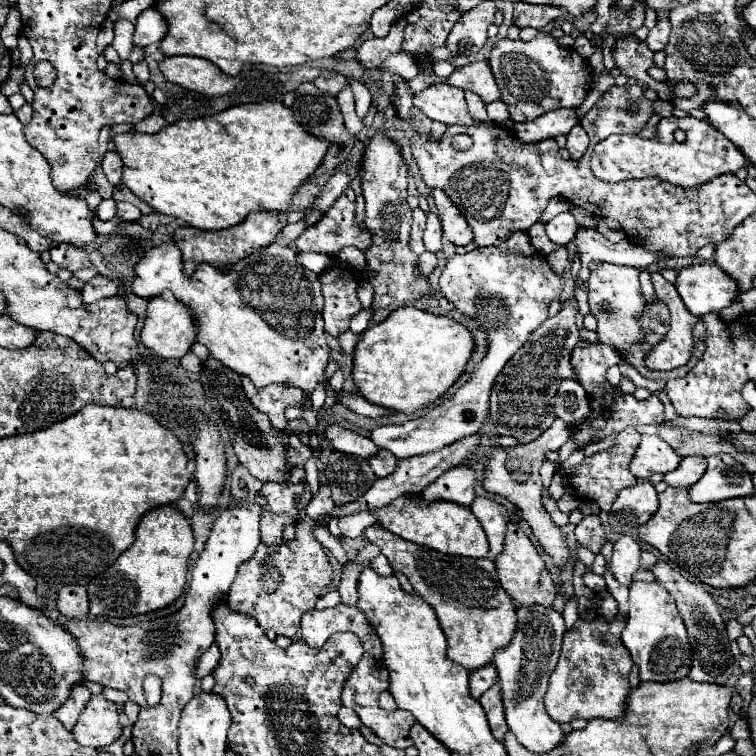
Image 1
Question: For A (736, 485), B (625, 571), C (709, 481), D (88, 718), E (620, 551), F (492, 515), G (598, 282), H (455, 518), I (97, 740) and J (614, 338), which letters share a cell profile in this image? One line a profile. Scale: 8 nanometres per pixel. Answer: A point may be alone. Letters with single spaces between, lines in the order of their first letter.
A C
B E
D I
F
G J
H

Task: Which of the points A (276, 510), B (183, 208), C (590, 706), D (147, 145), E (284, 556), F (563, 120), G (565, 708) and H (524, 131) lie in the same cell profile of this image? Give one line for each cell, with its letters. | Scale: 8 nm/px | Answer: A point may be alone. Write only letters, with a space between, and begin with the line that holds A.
A
B D
C G
E
F H

